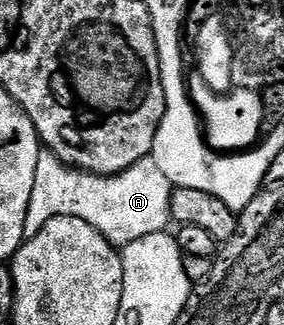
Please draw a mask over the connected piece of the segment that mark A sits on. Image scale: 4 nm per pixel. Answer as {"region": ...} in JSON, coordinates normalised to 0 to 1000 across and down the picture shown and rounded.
{"region":[[[151,455],[130,480],[130,542],[116,542],[116,603],[102,603],[81,726],[130,726],[201,665],[257,665],[356,714],[394,757],[430,763],[468,751],[468,738],[496,738],[496,726],[570,720],[599,698],[588,692],[606,692],[606,582],[581,529],[553,517],[535,483],[423,535],[317,535],[229,508],[183,462]]]}

